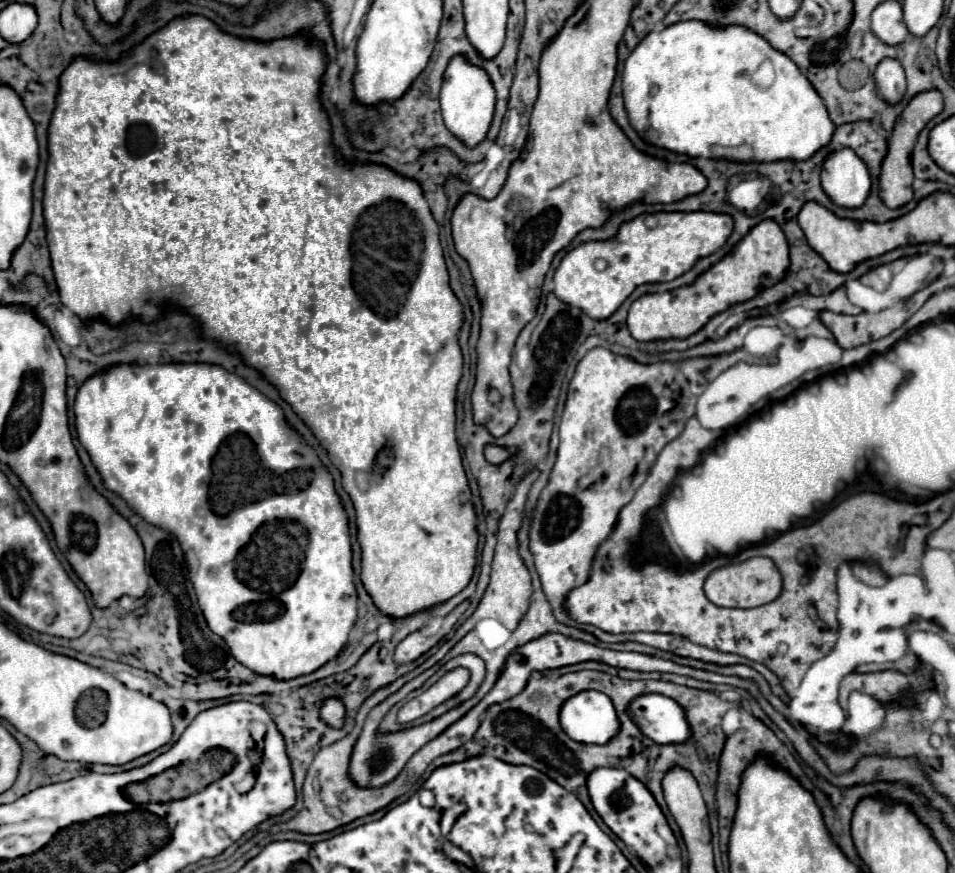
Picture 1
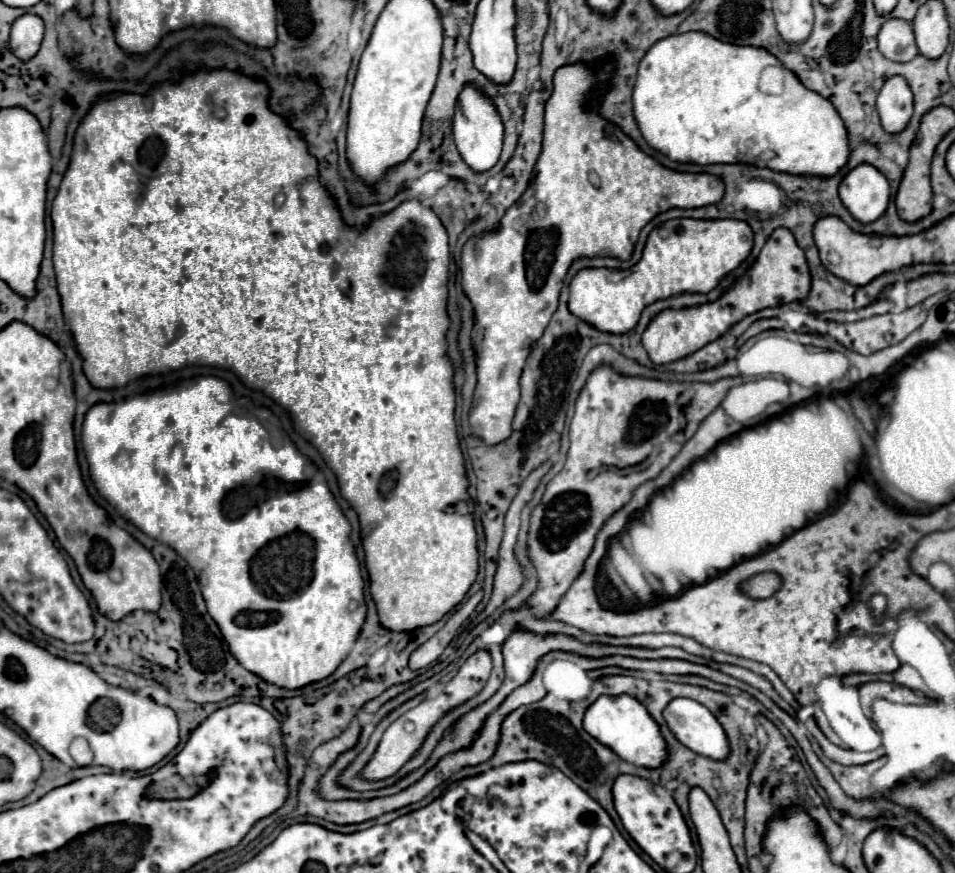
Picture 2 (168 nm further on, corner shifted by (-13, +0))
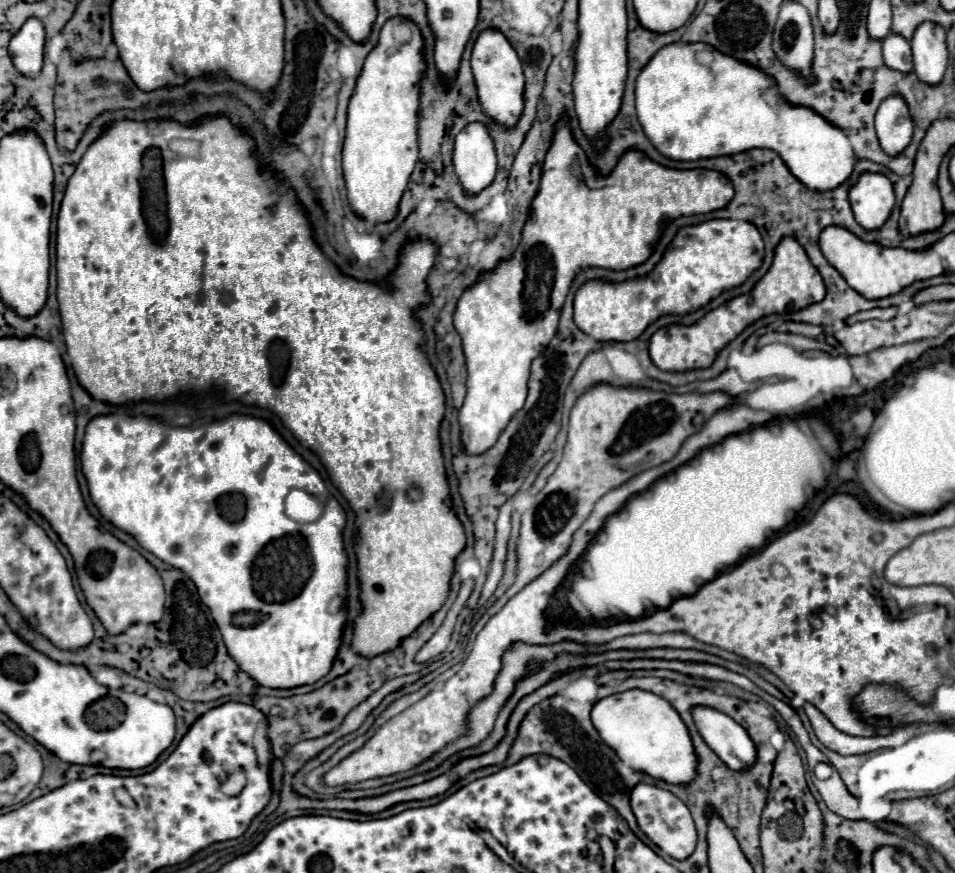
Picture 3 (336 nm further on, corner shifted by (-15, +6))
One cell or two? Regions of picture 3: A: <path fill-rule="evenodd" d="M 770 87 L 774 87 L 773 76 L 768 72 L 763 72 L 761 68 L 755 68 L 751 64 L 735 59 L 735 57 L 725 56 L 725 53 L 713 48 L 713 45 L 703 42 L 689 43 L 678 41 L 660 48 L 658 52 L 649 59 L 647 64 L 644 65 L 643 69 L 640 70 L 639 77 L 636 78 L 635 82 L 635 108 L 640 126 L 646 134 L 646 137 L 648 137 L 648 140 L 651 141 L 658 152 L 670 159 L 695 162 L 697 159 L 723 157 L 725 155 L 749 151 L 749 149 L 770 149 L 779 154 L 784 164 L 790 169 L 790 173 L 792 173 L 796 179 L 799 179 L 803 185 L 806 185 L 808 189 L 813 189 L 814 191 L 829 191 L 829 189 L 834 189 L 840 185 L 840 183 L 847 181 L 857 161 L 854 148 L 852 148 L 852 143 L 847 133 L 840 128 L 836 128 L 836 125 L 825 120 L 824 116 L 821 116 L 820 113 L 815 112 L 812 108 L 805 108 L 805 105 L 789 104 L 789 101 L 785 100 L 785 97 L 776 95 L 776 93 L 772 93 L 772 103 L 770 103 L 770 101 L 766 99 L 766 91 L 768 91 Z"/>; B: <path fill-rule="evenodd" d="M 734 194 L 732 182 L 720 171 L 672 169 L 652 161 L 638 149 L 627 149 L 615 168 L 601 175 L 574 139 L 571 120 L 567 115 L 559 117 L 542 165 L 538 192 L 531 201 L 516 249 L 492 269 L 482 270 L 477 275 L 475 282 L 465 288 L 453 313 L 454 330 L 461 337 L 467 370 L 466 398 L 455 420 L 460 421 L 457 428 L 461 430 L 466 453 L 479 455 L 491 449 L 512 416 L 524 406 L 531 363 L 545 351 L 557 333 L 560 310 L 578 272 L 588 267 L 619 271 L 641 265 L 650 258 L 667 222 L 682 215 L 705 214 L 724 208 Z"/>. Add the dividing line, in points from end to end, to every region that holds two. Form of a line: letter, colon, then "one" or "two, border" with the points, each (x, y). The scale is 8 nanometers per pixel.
A: one
B: one

